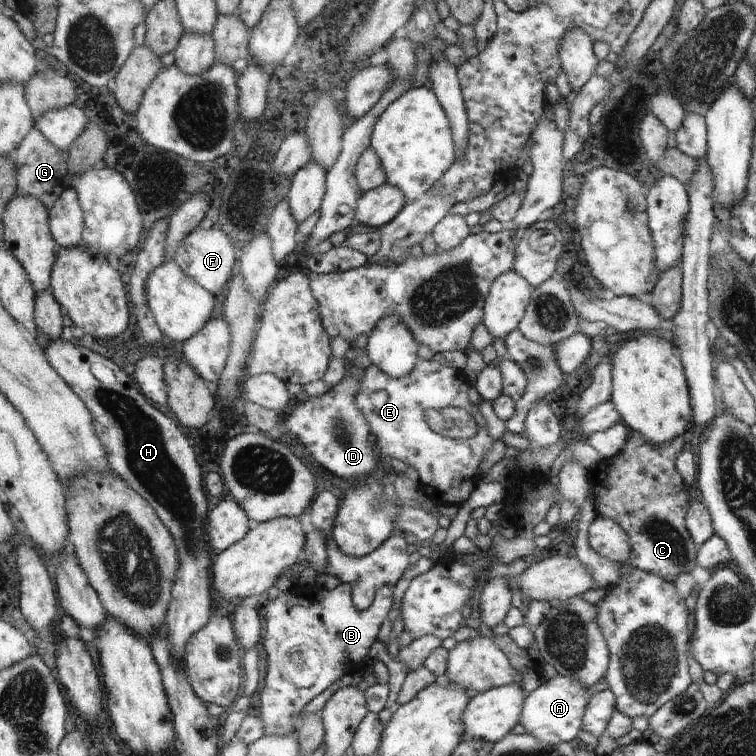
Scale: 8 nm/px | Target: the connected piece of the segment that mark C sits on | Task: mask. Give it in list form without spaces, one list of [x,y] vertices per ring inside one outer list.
[[[632,431],[629,432],[629,438],[625,440],[625,444],[621,446],[621,450],[615,456],[611,456],[605,461],[601,460],[587,470],[590,484],[588,492],[593,498],[593,510],[597,516],[615,520],[621,526],[621,530],[627,534],[627,542],[631,548],[629,564],[641,572],[655,574],[669,584],[675,583],[678,574],[690,573],[697,566],[697,562],[695,562],[697,547],[689,538],[685,528],[685,513],[691,503],[689,491],[687,491],[685,481],[679,478],[672,457],[673,452],[685,447],[686,437],[677,436],[661,446],[653,446],[653,444],[647,444],[637,432]]]

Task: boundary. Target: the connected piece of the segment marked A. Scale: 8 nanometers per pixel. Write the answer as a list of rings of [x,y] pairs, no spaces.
[[[556,674],[549,680],[545,680],[532,692],[526,693],[521,714],[519,714],[519,726],[525,730],[527,736],[545,742],[545,744],[572,743],[576,740],[579,730],[582,728],[582,718],[587,706],[587,690],[569,676]]]

